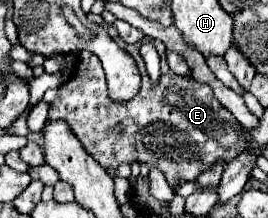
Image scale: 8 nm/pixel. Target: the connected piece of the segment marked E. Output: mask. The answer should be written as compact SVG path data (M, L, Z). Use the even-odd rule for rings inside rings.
M98 21L98 25L104 27L114 37L114 41L134 57L142 75L140 93L130 101L112 101L108 97L108 85L100 59L92 51L80 51L72 77L60 87L58 97L50 105L48 121L66 121L82 147L106 171L118 169L122 163L146 163L150 169L162 171L170 187L176 189L182 183L196 181L216 163L234 161L242 149L246 149L246 135L242 125L226 107L218 103L218 99L212 95L212 89L204 83L174 75L170 71L166 63L166 45L162 41L150 37L144 39L156 45L162 59L160 85L152 87L138 51L140 43L126 45L112 25L104 21Z

